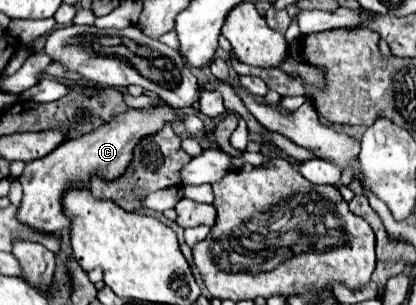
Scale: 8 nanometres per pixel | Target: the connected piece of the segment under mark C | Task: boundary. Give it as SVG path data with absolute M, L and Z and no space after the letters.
M164 102L150 110L128 110L116 116L114 120L110 120L108 124L104 124L102 128L98 128L96 132L84 134L82 138L76 138L76 140L66 140L48 156L28 162L20 176L24 196L22 196L22 204L16 210L16 218L24 226L42 234L56 234L64 230L64 226L68 228L70 220L64 216L60 206L60 194L64 192L64 188L72 184L90 186L90 174L98 174L104 180L118 178L124 172L124 168L130 164L136 142L144 136L158 132L174 116L176 116L174 110Z

